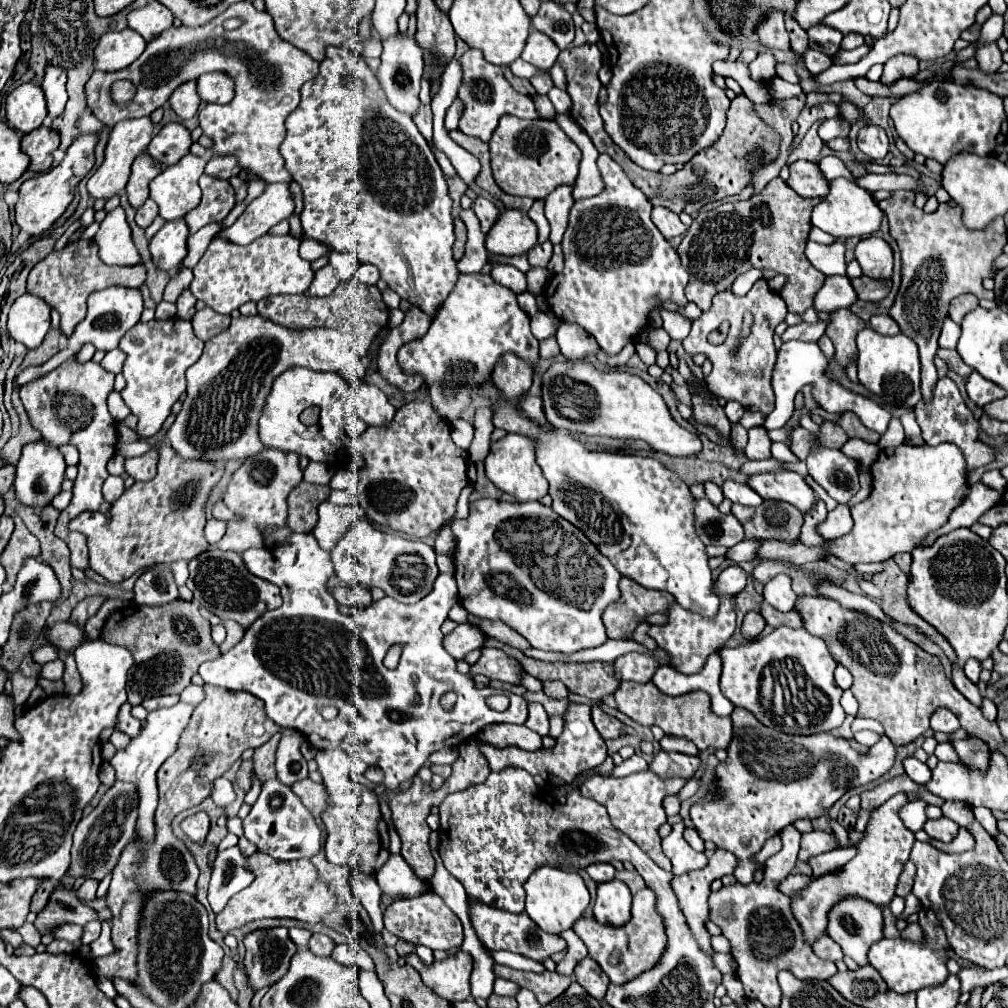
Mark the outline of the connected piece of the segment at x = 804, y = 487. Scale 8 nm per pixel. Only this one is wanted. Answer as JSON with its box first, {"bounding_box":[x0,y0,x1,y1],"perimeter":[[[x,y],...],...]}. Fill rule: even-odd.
{"bounding_box":[748,472,816,514],"perimeter":[[[796,472],[780,474],[754,474],[748,478],[748,486],[754,488],[762,498],[782,500],[796,506],[802,514],[816,506],[814,490]]]}

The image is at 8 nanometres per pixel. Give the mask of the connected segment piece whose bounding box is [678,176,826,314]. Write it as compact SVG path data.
M778 176L770 180L760 194L744 202L722 204L710 212L698 214L678 246L682 266L690 274L686 298L698 308L708 310L714 294L728 290L738 274L750 268L768 268L788 278L788 286L780 290L780 296L788 302L788 310L804 314L812 306L816 290L820 290L826 280L804 254L812 228L810 214L818 202L820 198L802 198Z

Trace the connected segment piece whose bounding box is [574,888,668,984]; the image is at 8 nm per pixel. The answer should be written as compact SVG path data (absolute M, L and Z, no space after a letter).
M644 888L634 894L632 920L626 926L612 928L598 924L594 918L580 918L574 926L574 932L582 938L588 948L588 954L600 964L612 984L626 984L636 976L652 970L660 962L668 944L664 918L656 910L656 894L650 888Z

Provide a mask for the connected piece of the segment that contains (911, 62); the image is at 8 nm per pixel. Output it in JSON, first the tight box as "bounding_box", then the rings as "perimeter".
{"bounding_box":[882,54,918,84],"perimeter":[[[896,54],[892,56],[886,64],[884,64],[884,74],[882,74],[882,82],[890,84],[898,78],[910,78],[918,72],[918,60],[910,54]]]}

